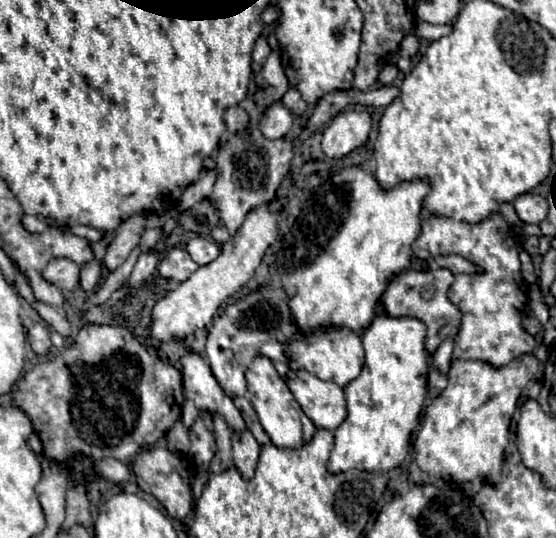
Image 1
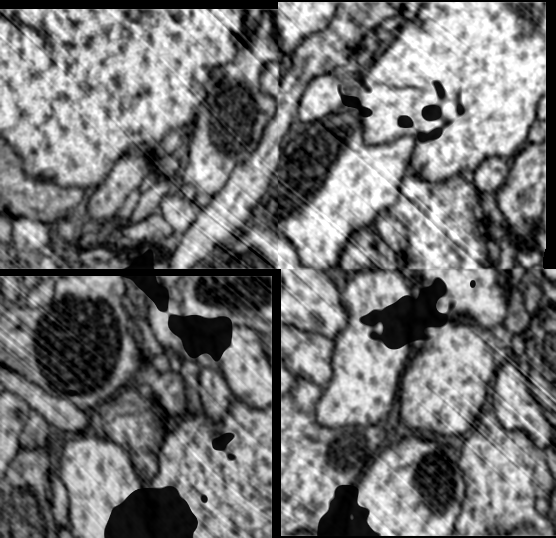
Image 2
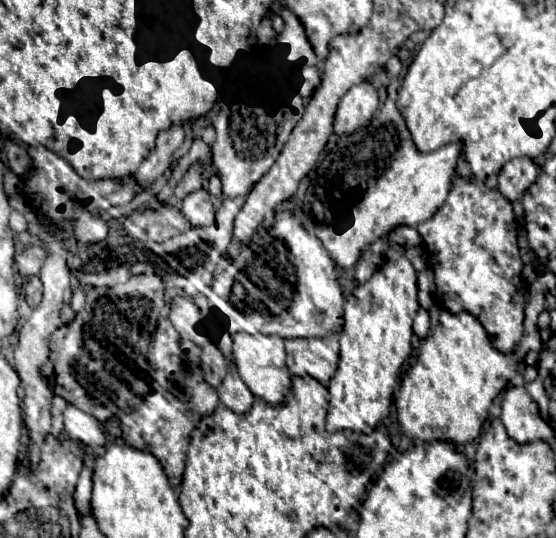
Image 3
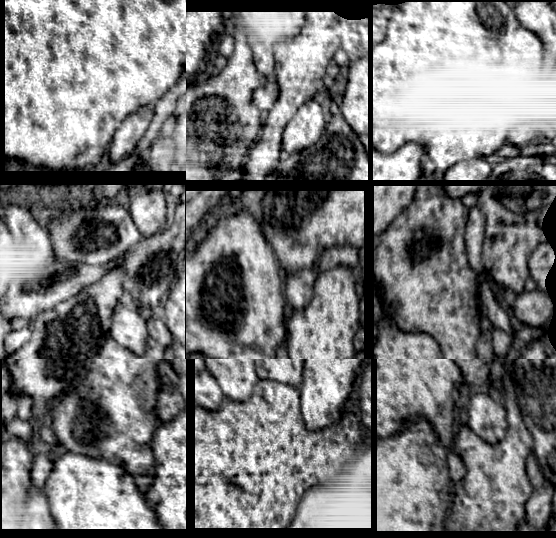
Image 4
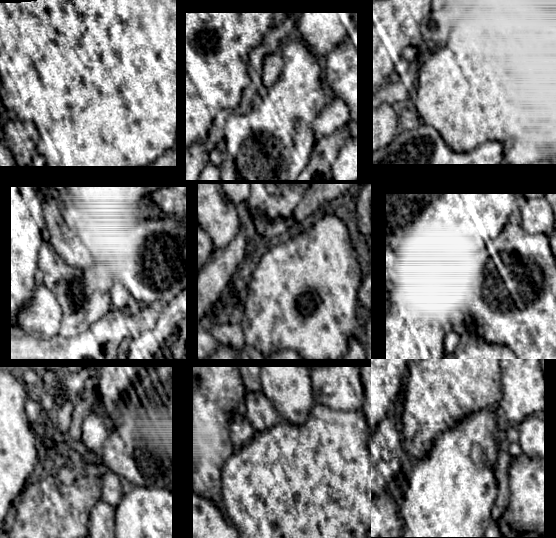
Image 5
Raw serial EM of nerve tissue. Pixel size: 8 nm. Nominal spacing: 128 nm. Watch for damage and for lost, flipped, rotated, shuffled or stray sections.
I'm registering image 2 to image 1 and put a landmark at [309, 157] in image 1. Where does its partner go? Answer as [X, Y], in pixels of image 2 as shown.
[285, 122]

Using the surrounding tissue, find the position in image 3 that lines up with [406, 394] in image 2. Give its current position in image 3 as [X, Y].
[412, 409]

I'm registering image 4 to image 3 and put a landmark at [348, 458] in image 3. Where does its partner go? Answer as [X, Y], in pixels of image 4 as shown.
[321, 457]

